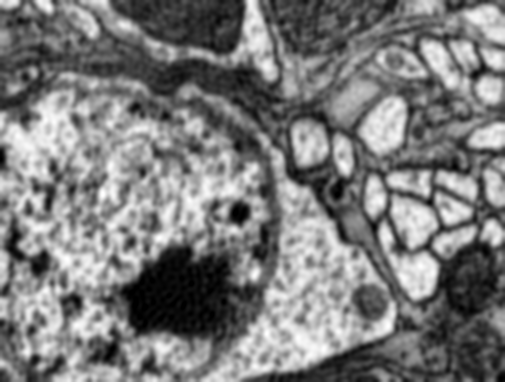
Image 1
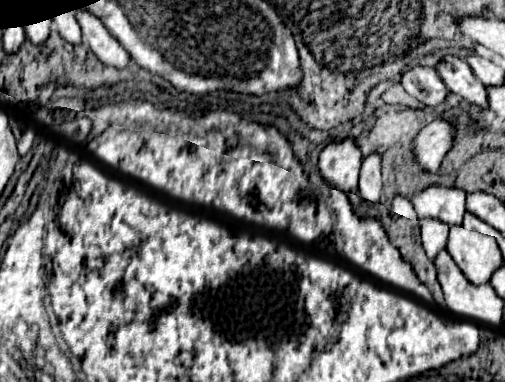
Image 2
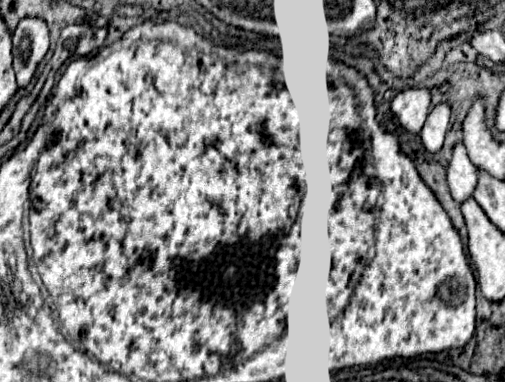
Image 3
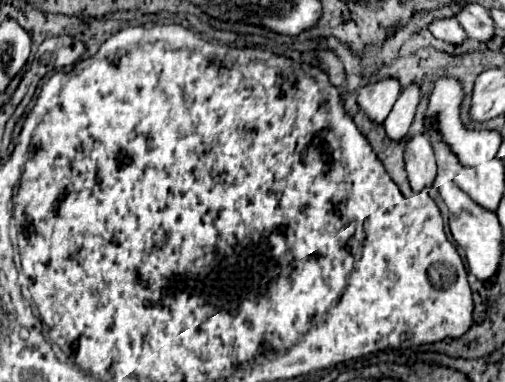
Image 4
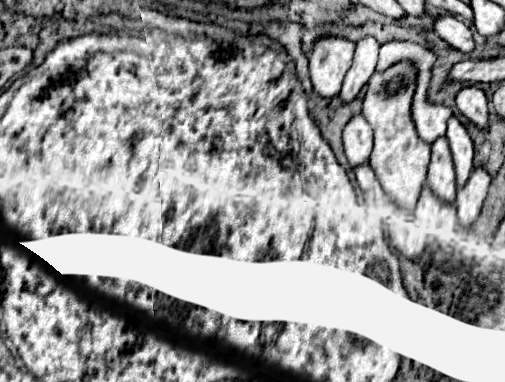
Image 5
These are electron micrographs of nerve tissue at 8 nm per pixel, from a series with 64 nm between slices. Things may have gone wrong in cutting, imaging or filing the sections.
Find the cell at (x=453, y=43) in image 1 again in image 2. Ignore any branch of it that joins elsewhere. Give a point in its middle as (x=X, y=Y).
(x=491, y=74)

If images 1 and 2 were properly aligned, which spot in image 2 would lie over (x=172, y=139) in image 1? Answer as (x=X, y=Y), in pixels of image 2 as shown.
(x=231, y=195)

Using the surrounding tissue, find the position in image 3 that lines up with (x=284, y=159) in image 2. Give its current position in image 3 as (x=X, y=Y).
(x=357, y=106)

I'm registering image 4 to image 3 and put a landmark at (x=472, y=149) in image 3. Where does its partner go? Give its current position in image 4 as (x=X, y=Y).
(x=438, y=147)

